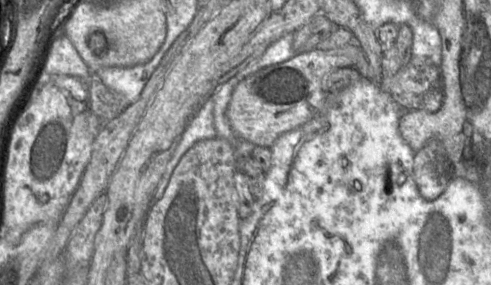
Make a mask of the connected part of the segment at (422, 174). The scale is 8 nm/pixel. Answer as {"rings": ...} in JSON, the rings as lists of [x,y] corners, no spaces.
{"rings":[[[429,140],[415,153],[413,178],[426,200],[435,200],[445,190],[451,179],[451,167],[439,140]]]}

